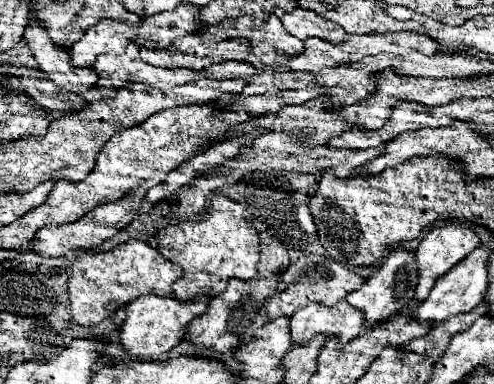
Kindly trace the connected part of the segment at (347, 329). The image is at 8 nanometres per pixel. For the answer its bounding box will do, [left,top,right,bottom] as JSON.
[291,300,365,348]

